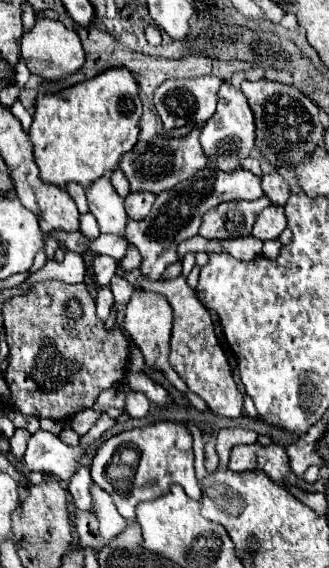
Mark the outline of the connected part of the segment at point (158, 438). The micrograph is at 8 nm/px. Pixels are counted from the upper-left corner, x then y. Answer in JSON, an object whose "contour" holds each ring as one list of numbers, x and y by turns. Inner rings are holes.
{"contour":[[162,420,162,422,154,422,154,424,148,424,144,428,134,428,134,430,126,430,126,432,120,432,112,438,108,438,98,450,96,450,96,456,92,460,92,480,96,484,100,484,110,496,114,496,114,502,116,502,116,508,120,510,120,514,126,518,126,520,132,520,132,512,134,508,140,504,140,502,146,502,146,500,154,500,158,496,162,496,172,484,180,484,184,488,184,492,192,498,192,500,200,500,202,492,200,492,200,486,198,486,198,480,196,480,196,474,194,474,194,452,192,452,192,436,188,432,188,428,184,424,176,424,176,422,168,422,168,420],[122,444,132,444,140,450,140,462,138,466,134,468,134,478,132,478,132,488,128,490,120,490,120,488,114,488,114,484,108,480,108,476,104,476,114,452,122,446],[146,482,156,482,156,486,146,486]]}

